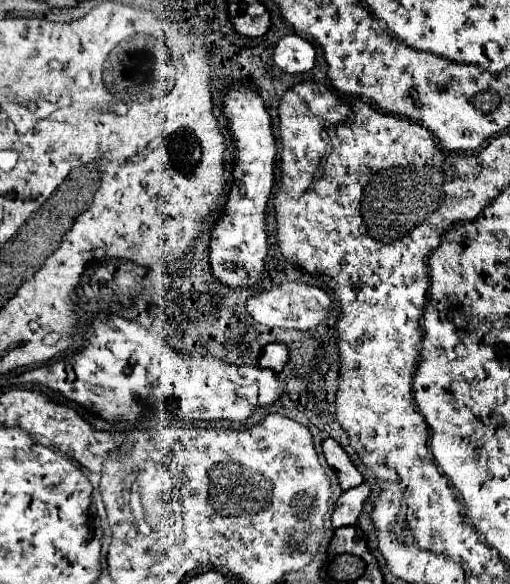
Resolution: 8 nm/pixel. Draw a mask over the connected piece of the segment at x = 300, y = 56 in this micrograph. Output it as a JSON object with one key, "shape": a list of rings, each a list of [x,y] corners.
{"shape":[[[287,35],[277,43],[273,61],[285,73],[303,73],[303,71],[313,69],[315,49],[307,39],[299,37],[299,35]]]}

